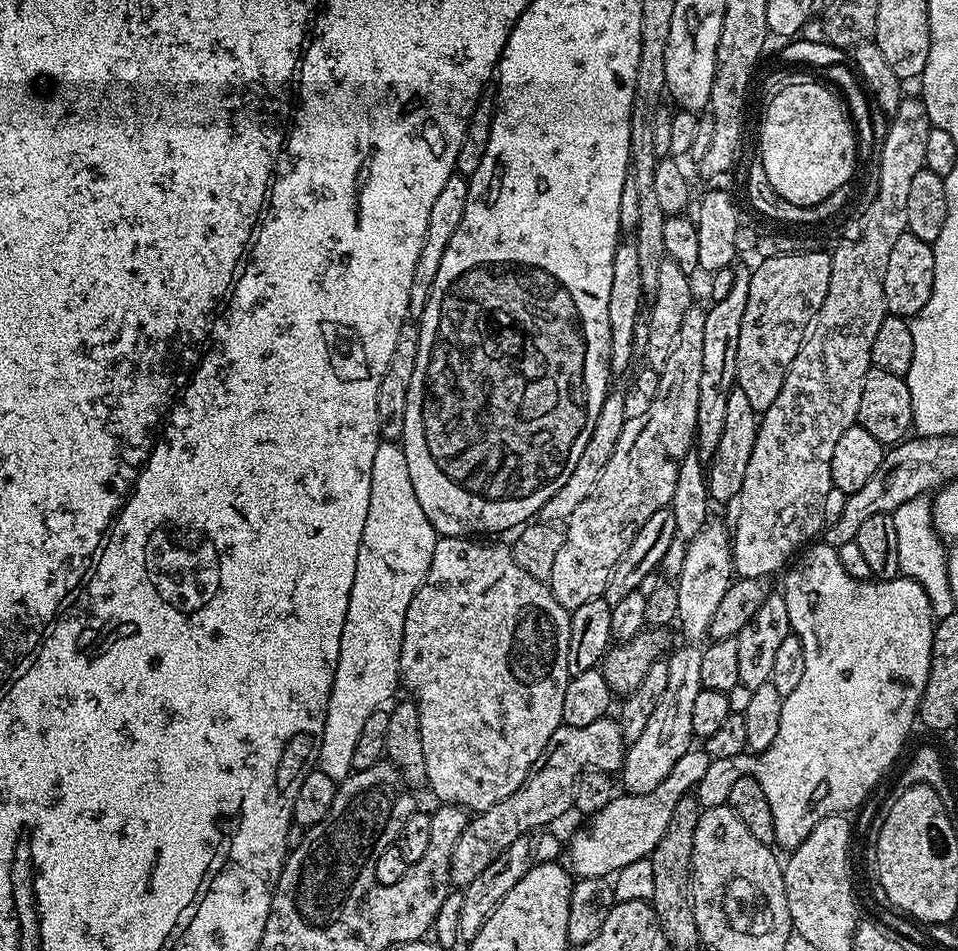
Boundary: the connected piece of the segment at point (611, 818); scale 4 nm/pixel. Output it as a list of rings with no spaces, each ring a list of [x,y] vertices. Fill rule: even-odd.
[[[691,748],[674,764],[670,772],[652,791],[646,794],[620,794],[613,797],[602,810],[589,817],[570,840],[571,871],[579,878],[605,879],[615,875],[622,866],[649,857],[657,848],[670,824],[674,807],[683,796],[689,795],[704,777],[711,756],[703,748]]]

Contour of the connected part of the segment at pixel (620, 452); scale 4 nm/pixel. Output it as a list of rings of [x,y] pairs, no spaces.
[[[693,302],[686,310],[686,318],[678,330],[678,339],[666,357],[666,366],[662,366],[658,378],[658,390],[652,400],[647,401],[645,412],[629,415],[618,437],[618,446],[606,462],[606,470],[598,478],[594,490],[574,510],[574,514],[564,528],[564,541],[554,558],[554,570],[550,587],[554,598],[563,608],[574,609],[591,600],[601,599],[607,593],[608,583],[614,566],[630,550],[638,530],[646,526],[646,518],[656,511],[669,507],[674,498],[674,482],[678,482],[678,466],[687,452],[693,451],[696,423],[698,422],[698,386],[702,383],[702,349],[706,330],[706,308],[700,302]]]

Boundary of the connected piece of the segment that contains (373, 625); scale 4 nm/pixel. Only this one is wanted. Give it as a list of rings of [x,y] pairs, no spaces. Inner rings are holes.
[[[381,440],[378,450],[374,450],[374,466],[370,470],[370,510],[366,510],[366,526],[362,526],[362,542],[358,546],[358,566],[354,570],[354,586],[350,590],[350,606],[348,607],[346,622],[342,630],[342,646],[338,654],[338,670],[334,674],[334,686],[330,694],[330,702],[326,710],[326,722],[322,730],[318,770],[322,774],[326,774],[326,778],[339,782],[353,775],[354,749],[356,749],[358,738],[362,735],[366,721],[370,718],[370,714],[383,709],[393,699],[391,696],[396,692],[396,684],[398,688],[398,685],[401,683],[400,651],[402,650],[402,634],[406,626],[406,610],[410,610],[410,602],[414,598],[414,594],[428,579],[430,562],[434,558],[434,546],[437,539],[438,533],[430,526],[426,513],[422,511],[422,505],[418,502],[418,494],[414,494],[414,482],[410,482],[410,466],[406,466],[406,454],[403,447],[395,440]]]

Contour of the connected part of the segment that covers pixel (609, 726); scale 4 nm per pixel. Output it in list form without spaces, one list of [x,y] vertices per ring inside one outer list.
[[[612,718],[590,722],[590,726],[564,724],[558,730],[554,730],[554,734],[548,743],[548,751],[541,756],[535,768],[528,773],[528,777],[522,782],[522,786],[518,786],[518,790],[514,790],[514,794],[510,794],[510,798],[502,798],[502,802],[490,806],[484,812],[475,813],[469,819],[466,830],[462,830],[462,834],[458,838],[458,844],[454,846],[452,884],[463,886],[474,882],[474,878],[478,878],[478,874],[482,874],[482,870],[486,870],[486,866],[490,866],[490,862],[494,862],[494,858],[498,858],[498,854],[502,854],[502,850],[506,850],[506,846],[510,846],[510,842],[527,837],[531,828],[547,829],[549,827],[547,824],[554,823],[559,816],[566,815],[568,811],[571,813],[574,808],[576,782],[585,769],[589,768],[605,774],[619,773],[624,767],[625,751],[624,735],[619,723]]]

